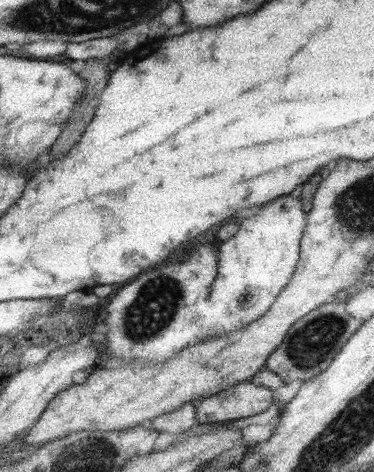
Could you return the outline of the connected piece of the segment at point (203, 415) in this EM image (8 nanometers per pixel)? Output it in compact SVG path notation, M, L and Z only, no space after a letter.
M242 381L212 396L191 401L200 424L240 420L264 412L275 398L270 388Z

